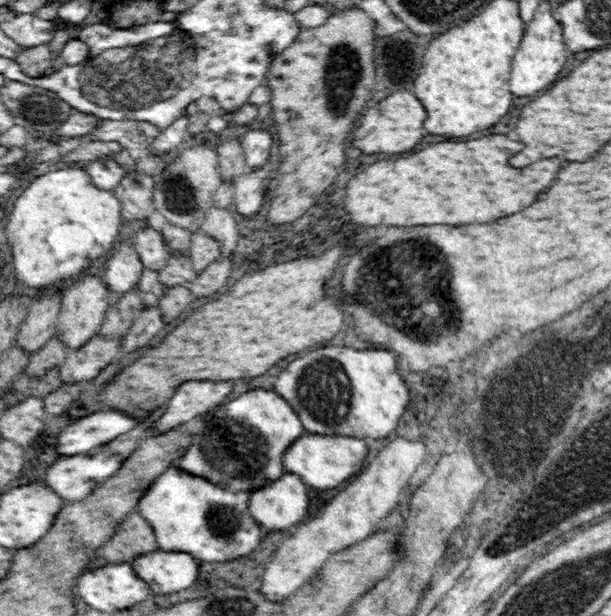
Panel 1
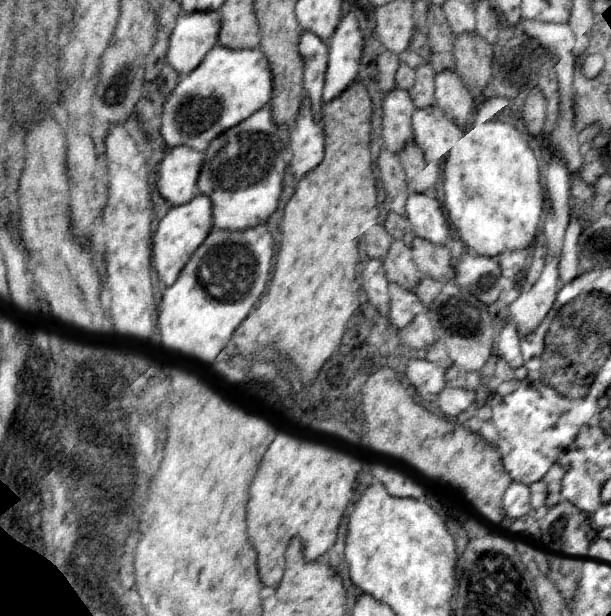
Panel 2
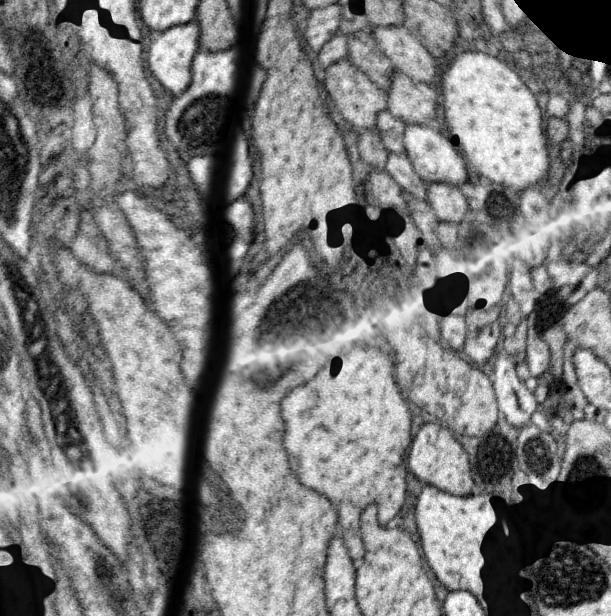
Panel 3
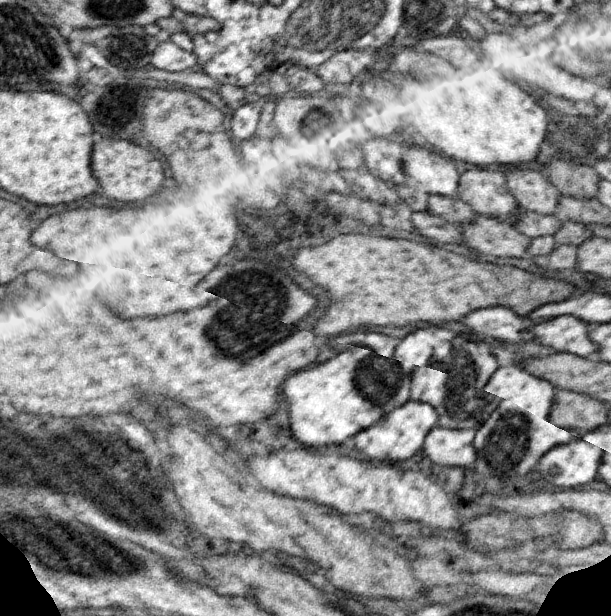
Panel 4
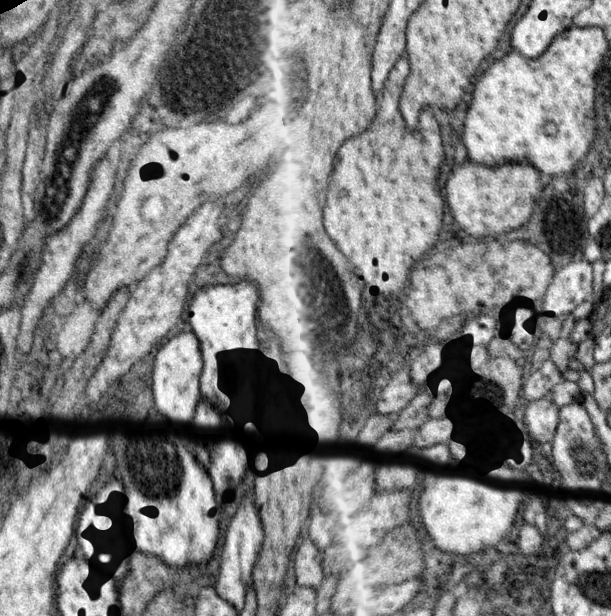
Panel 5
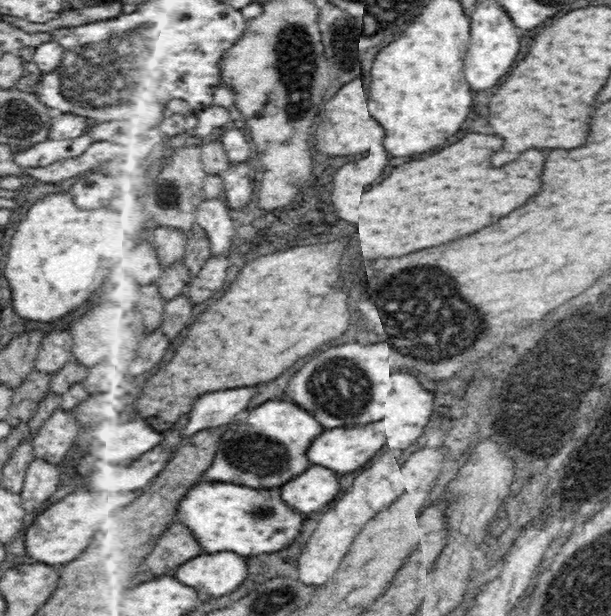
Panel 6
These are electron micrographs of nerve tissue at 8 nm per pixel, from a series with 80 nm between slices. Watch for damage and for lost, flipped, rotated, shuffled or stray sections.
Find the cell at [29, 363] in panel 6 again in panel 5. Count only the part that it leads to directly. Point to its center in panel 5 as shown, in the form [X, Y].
[397, 559]

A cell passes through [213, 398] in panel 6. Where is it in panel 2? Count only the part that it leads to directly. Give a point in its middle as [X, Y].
[306, 152]

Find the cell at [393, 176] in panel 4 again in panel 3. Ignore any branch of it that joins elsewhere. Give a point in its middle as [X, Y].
[449, 203]

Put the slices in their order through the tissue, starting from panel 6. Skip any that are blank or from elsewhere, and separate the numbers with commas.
6, 1, 2, 4, 3, 5

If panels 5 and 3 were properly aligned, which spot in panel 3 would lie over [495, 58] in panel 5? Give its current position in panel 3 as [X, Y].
[441, 580]

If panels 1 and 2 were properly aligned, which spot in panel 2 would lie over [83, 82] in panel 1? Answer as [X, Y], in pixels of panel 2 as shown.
[604, 302]

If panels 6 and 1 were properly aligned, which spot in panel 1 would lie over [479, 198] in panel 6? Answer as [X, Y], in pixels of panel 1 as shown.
[499, 191]

